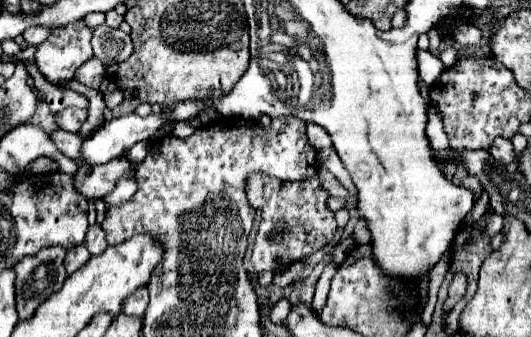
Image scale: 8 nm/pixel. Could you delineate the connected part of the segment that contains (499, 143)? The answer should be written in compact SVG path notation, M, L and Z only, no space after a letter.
M495 138L491 148L489 148L489 154L499 160L499 164L511 164L515 160L515 148L513 148L513 142L507 140L507 138Z

